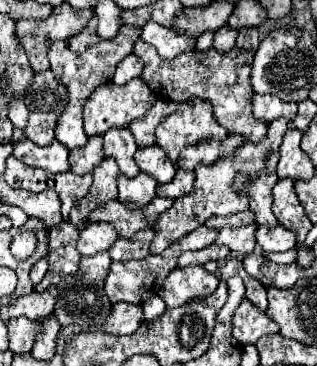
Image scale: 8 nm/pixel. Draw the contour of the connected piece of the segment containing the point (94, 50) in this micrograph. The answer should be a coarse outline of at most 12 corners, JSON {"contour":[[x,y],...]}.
{"contour":[[96,22],[48,48],[54,78],[68,88],[56,140],[84,146],[82,110],[132,54],[138,28],[102,40]]}

